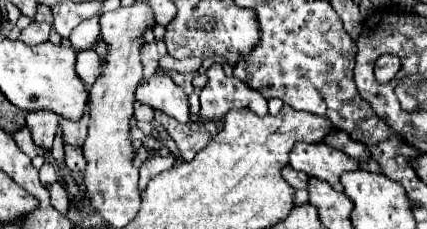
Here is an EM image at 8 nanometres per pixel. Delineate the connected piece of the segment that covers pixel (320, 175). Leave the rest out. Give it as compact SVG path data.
M297 143L291 151L291 167L307 173L309 177L331 183L337 191L343 191L339 177L347 171L359 169L359 161L325 143Z

